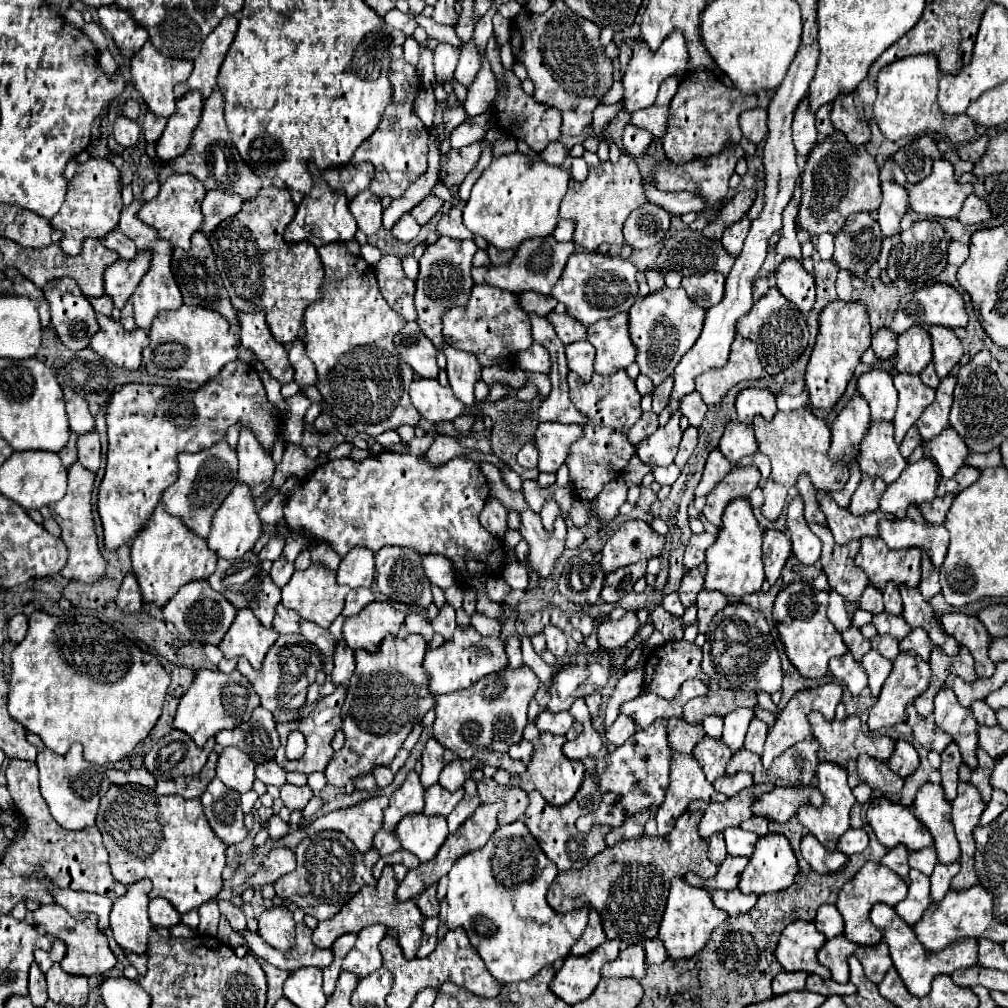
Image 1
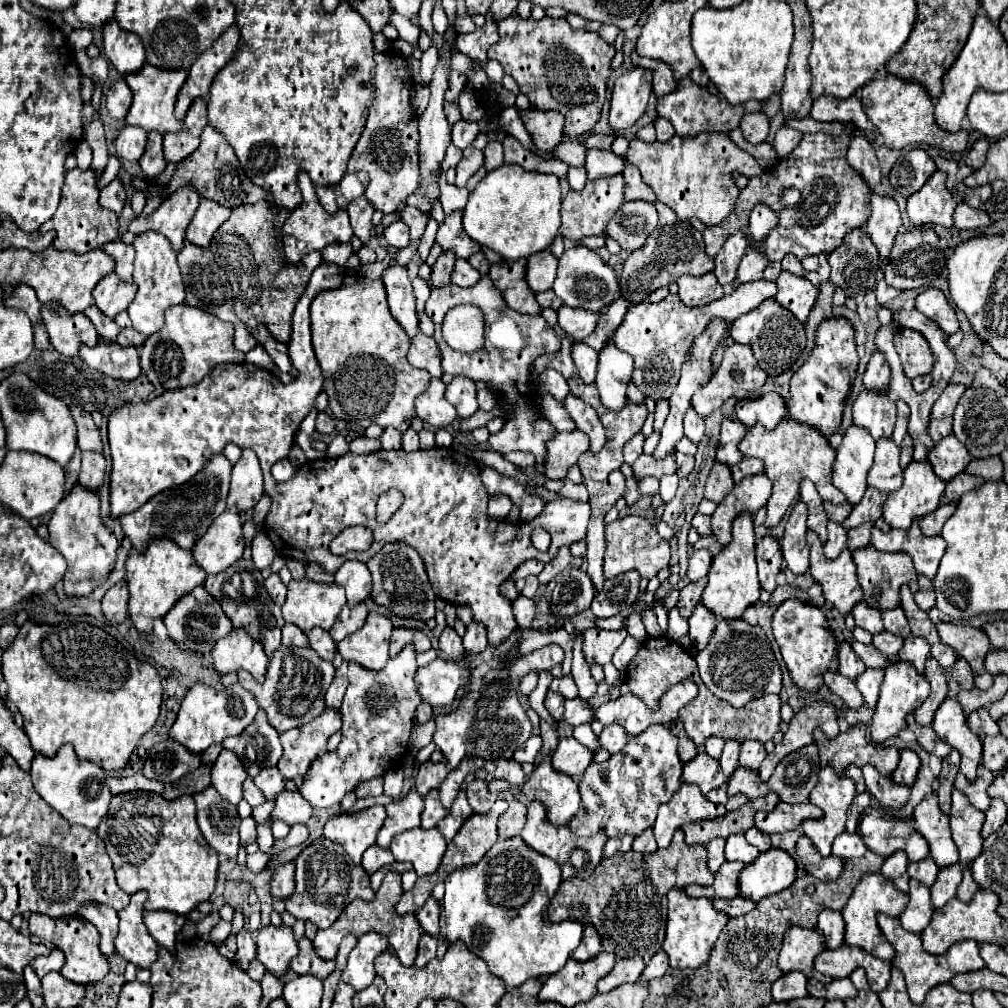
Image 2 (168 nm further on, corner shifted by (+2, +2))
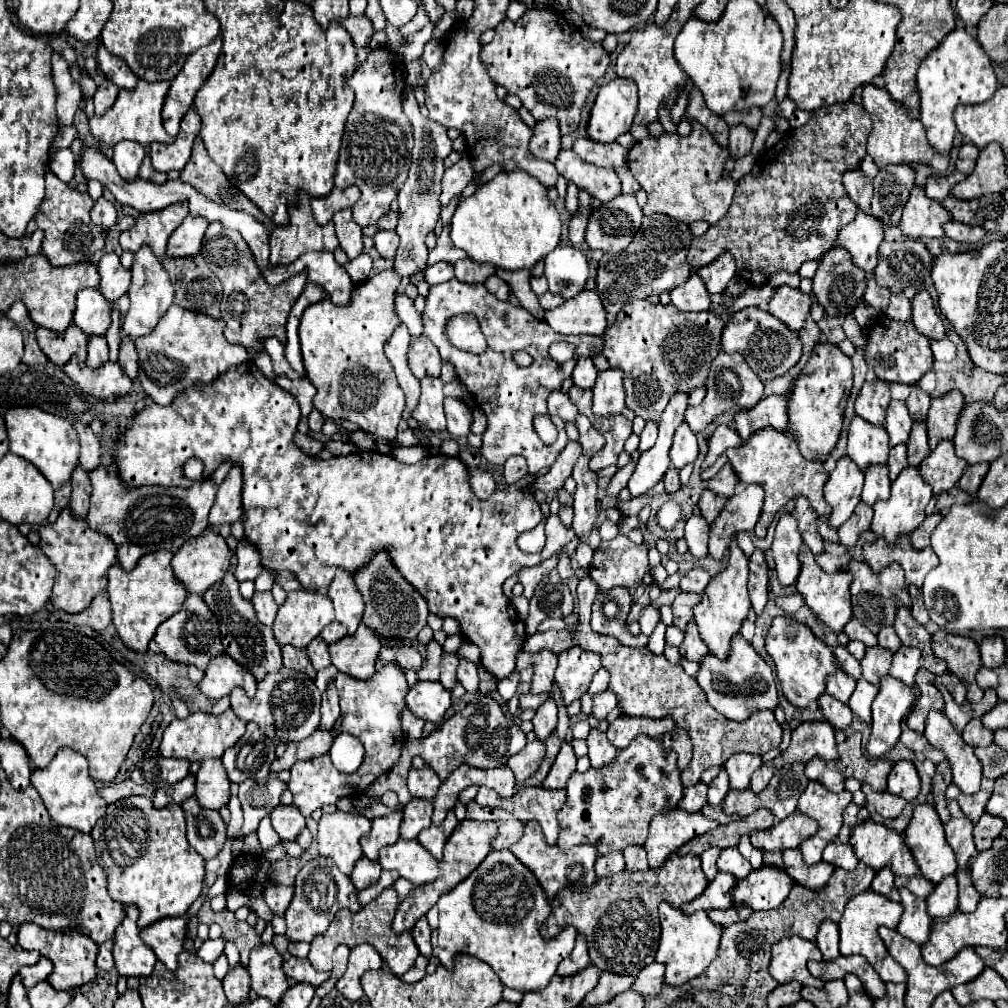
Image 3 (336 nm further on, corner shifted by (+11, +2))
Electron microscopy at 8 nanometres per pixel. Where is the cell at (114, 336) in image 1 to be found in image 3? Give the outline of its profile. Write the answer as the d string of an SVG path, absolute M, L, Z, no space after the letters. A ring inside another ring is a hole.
M70 359L62 367L74 383L78 383L84 391L94 395L96 399L114 399L120 395L126 395L132 387L132 379L122 371L118 363L106 361L104 365L92 369L92 367L80 367L78 359Z

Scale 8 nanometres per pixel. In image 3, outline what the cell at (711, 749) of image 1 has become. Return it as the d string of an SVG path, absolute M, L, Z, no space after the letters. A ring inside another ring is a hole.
M698 781L696 785L684 787L678 807L686 809L686 811L700 811L704 807L704 803L706 803L706 783Z

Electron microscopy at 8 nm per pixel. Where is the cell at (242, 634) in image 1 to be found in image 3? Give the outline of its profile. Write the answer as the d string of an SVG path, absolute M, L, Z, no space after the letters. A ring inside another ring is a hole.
M220 653L214 659L210 659L202 681L198 683L200 691L210 699L220 699L224 695L230 695L234 687L244 687L248 695L254 695L256 691L256 677L248 673L246 667L236 663L230 655Z

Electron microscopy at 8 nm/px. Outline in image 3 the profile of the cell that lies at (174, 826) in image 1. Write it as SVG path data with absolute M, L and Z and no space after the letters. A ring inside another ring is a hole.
M126 797L108 805L108 811L92 829L98 863L108 875L108 893L118 903L134 903L140 909L138 927L146 927L164 917L182 917L198 899L204 885L204 859L188 845L186 817L178 803L156 809L148 797Z

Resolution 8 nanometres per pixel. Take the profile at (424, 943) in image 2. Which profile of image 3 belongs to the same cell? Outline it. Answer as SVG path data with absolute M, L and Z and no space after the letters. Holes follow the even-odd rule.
M418 955L416 963L402 975L402 979L404 979L406 983L414 983L414 981L422 979L422 977L426 975L426 965L428 965L428 959L424 959L422 955Z

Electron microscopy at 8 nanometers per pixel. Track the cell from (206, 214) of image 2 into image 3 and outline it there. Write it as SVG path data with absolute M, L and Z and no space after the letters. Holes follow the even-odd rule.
M188 215L184 223L174 231L168 243L166 257L190 257L200 253L200 245L204 239L204 231L210 223L204 217Z

